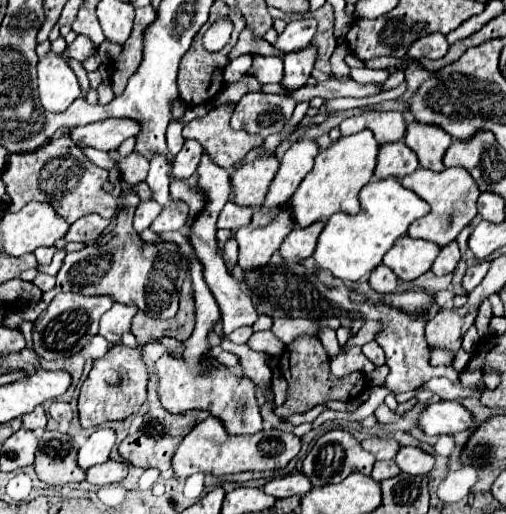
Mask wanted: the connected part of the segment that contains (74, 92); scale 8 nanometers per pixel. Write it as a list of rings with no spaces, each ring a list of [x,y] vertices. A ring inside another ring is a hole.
[[[48,52],[38,62],[38,96],[42,106],[48,112],[64,112],[78,96],[80,96],[80,84],[68,62]]]

